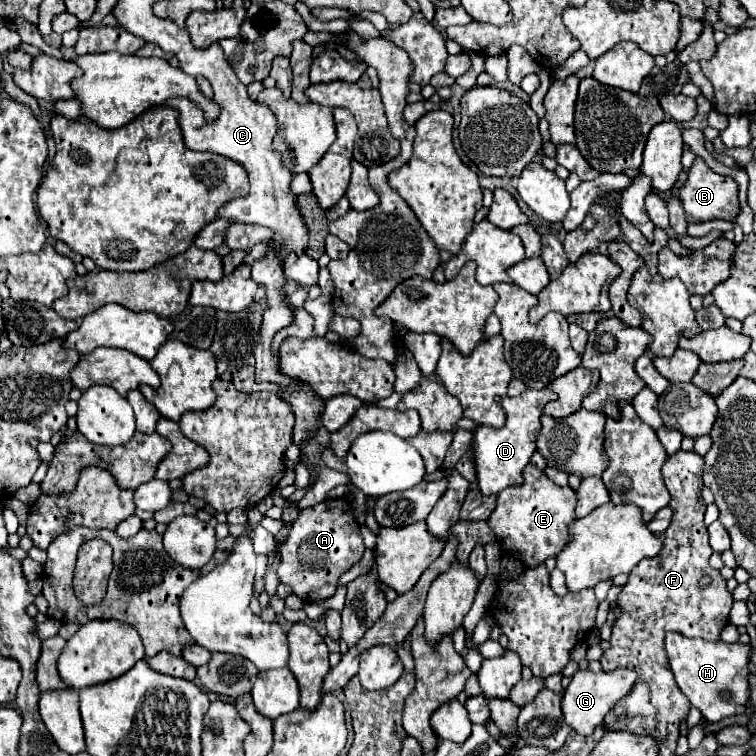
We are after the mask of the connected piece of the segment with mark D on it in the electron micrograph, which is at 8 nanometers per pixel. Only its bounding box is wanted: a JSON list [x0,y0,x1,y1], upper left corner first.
[472,390,556,496]

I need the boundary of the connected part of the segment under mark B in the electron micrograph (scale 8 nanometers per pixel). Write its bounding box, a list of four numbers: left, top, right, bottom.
[678,158,740,224]

